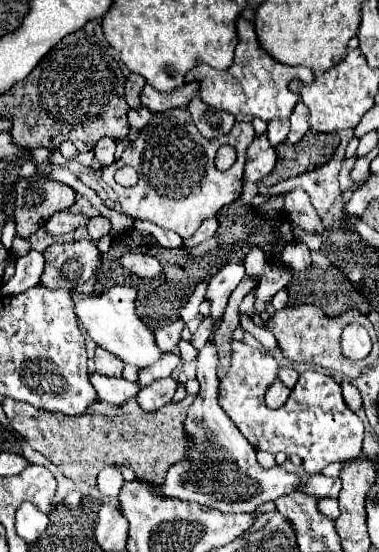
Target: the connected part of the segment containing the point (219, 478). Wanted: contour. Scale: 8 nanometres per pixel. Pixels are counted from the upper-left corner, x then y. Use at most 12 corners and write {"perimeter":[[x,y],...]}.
{"perimeter":[[217,347],[197,353],[189,449],[155,495],[253,513],[339,479],[263,469],[217,403]]}

